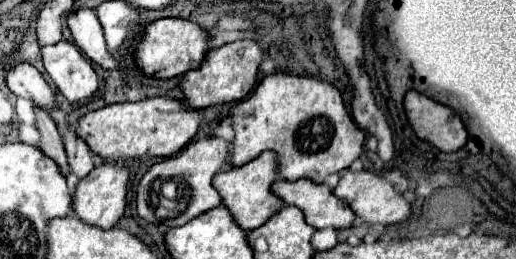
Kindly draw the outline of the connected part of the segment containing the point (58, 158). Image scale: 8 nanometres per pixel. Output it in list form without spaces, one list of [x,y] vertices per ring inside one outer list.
[[[37,108],[37,130],[41,134],[41,150],[53,158],[61,172],[67,176],[69,174],[69,166],[67,166],[67,156],[65,156],[65,150],[63,150],[63,142],[61,142],[61,136],[57,132],[57,126],[53,124],[53,120],[49,118],[49,114],[41,108]]]

